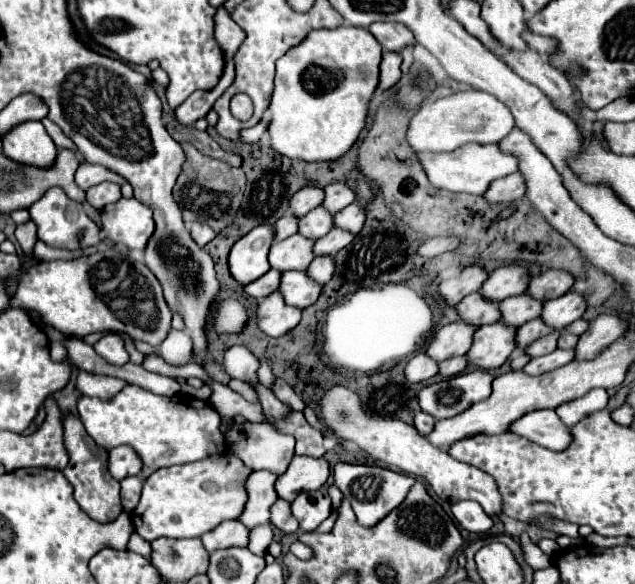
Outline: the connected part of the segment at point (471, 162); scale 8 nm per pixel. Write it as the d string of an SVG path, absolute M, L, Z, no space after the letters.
M469 143L451 153L417 153L417 159L419 159L429 183L437 189L445 189L451 193L483 195L485 187L489 187L489 183L493 179L499 179L499 177L505 177L505 175L517 171L515 159L511 159L511 155L501 153L501 149L497 145Z

